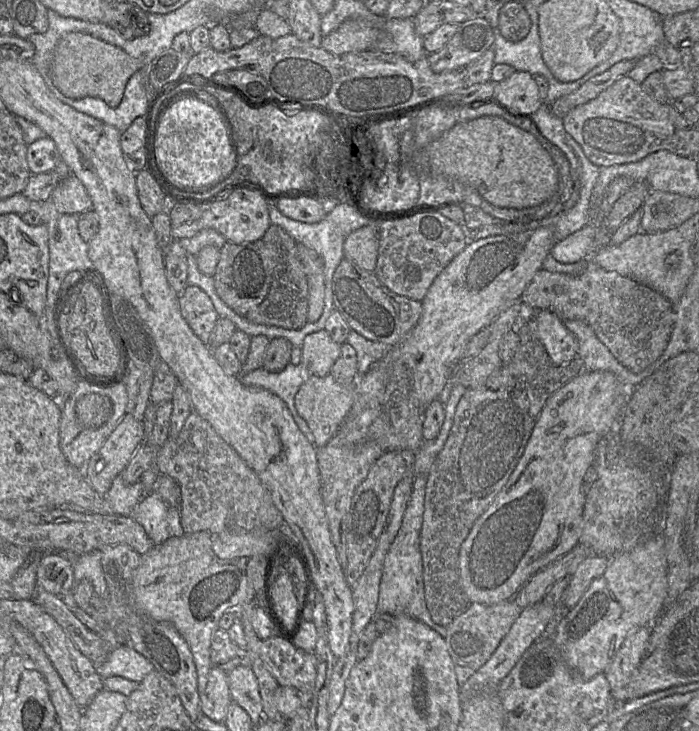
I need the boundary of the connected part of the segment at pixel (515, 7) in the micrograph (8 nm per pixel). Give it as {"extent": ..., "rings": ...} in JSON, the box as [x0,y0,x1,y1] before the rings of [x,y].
{"extent":[500,2,531,42],"rings":[[[508,2],[500,11],[500,33],[510,42],[520,42],[529,33],[531,20],[522,4]]]}

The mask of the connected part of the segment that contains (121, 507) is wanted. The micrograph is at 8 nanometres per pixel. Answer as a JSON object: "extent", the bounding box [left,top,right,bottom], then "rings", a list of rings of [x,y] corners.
{"extent":[105,474,143,516],"rings":[[[120,474],[113,480],[105,497],[110,512],[119,516],[130,516],[143,498],[143,486],[140,481],[131,485],[125,484]]]}

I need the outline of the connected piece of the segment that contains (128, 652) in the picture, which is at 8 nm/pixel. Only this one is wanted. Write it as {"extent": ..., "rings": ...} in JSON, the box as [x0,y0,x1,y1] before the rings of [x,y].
{"extent":[96,645,154,683],"rings":[[[130,645],[112,648],[106,659],[96,664],[96,667],[103,680],[111,676],[121,676],[138,683],[154,670],[151,662]]]}

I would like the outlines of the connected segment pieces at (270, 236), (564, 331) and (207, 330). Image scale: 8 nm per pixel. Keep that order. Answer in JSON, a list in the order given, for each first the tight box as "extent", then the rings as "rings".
[{"extent":[214,224,308,330],"rings":[[[271,224],[264,235],[250,243],[226,242],[220,249],[220,258],[214,278],[215,290],[223,302],[238,315],[256,324],[299,330],[308,321],[308,281],[297,258],[296,241],[278,225]]]},{"extent":[533,310,578,365],"rings":[[[549,310],[533,313],[535,334],[556,365],[564,365],[577,357],[578,342],[565,323]]]},{"extent":[179,286,219,345],"rings":[[[187,286],[179,295],[182,316],[194,334],[206,345],[219,314],[210,297],[198,286]]]}]

